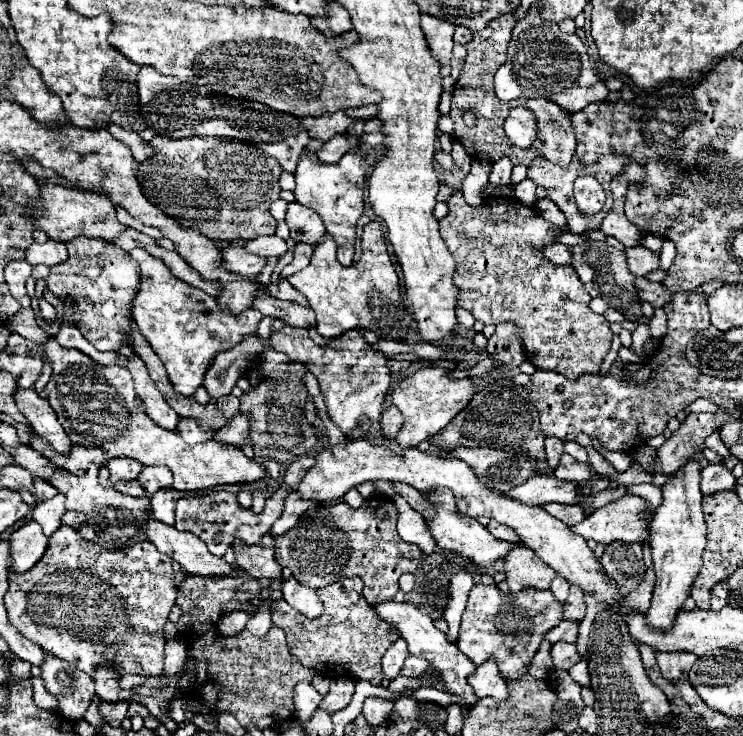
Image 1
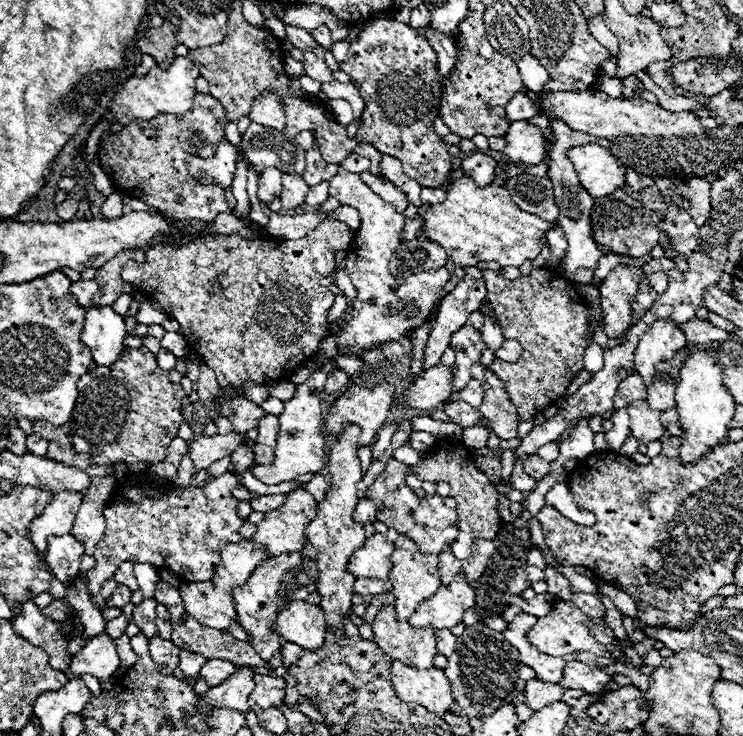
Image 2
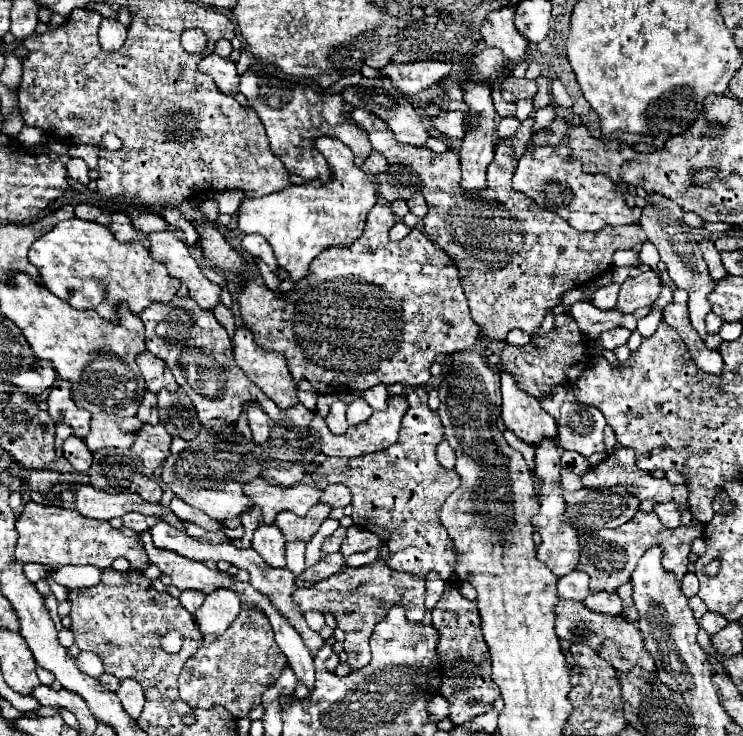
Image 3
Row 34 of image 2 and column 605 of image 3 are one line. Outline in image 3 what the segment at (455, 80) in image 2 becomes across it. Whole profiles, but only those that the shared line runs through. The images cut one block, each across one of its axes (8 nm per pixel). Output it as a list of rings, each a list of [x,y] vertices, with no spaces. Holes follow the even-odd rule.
[[[618,448],[610,452],[600,464],[592,466],[584,476],[582,476],[584,488],[610,488],[610,486],[624,486],[628,494],[636,496],[638,500],[652,500],[652,502],[674,501],[681,509],[685,510],[688,501],[688,487],[685,484],[668,484],[666,478],[657,479],[650,476],[648,472],[642,472],[634,464],[634,452],[630,448]]]

